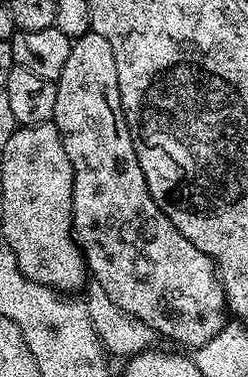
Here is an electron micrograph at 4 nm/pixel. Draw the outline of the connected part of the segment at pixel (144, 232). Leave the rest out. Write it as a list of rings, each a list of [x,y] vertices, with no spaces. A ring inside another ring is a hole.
[[[90,31],[87,35],[74,40],[71,44],[69,61],[65,61],[65,69],[61,69],[61,77],[57,80],[55,88],[57,89],[57,109],[53,122],[55,128],[63,135],[65,153],[69,153],[69,165],[73,165],[71,229],[76,243],[83,250],[83,259],[87,262],[88,272],[93,276],[94,282],[99,283],[101,289],[105,289],[105,293],[109,293],[109,301],[113,301],[113,305],[125,309],[127,315],[149,325],[149,329],[154,331],[156,336],[163,338],[164,335],[167,339],[176,339],[177,342],[191,347],[187,349],[204,347],[206,343],[213,341],[213,337],[217,337],[217,333],[229,319],[223,284],[219,282],[215,261],[205,253],[201,253],[201,249],[197,249],[197,245],[193,245],[193,241],[184,237],[173,225],[173,221],[169,221],[169,217],[165,217],[165,213],[159,208],[157,201],[153,201],[153,197],[145,185],[145,173],[141,173],[141,165],[137,161],[137,153],[133,149],[133,137],[129,133],[129,125],[121,105],[121,93],[117,85],[117,61],[113,61],[113,49],[109,45],[109,41],[105,41],[105,37],[101,37],[96,31]]]

